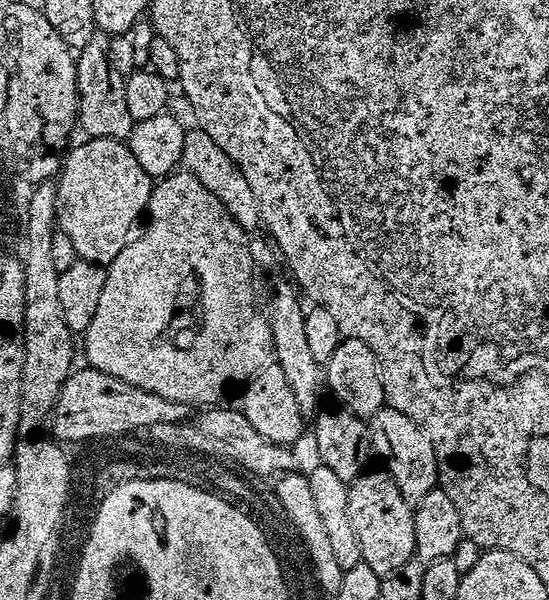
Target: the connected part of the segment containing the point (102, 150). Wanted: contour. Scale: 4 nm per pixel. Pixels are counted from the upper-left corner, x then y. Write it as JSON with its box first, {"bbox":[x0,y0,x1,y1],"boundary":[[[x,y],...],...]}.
{"bbox":[57,137,153,267],"boundary":[[[92,137],[84,142],[84,145],[70,150],[73,168],[62,166],[67,177],[60,173],[57,177],[63,185],[63,200],[57,208],[57,225],[62,233],[69,235],[76,258],[106,267],[129,244],[131,228],[150,206],[153,181],[124,142],[108,137]]]}

